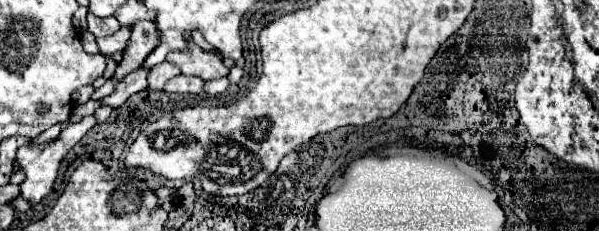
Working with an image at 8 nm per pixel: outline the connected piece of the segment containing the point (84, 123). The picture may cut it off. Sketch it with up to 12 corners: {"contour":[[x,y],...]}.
{"contour":[[95,117],[65,127],[45,145],[23,145],[19,197],[37,205],[51,191],[61,159]]}

